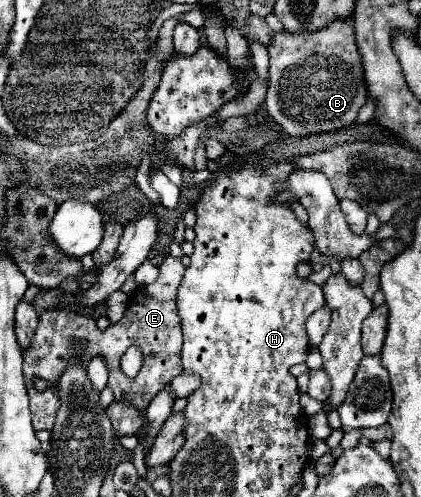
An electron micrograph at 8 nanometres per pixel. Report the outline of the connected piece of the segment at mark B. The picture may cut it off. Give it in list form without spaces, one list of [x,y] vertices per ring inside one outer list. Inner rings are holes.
[[[334,21],[322,31],[302,35],[276,33],[268,55],[270,89],[266,111],[288,135],[304,137],[352,125],[358,109],[368,99],[352,21]]]

